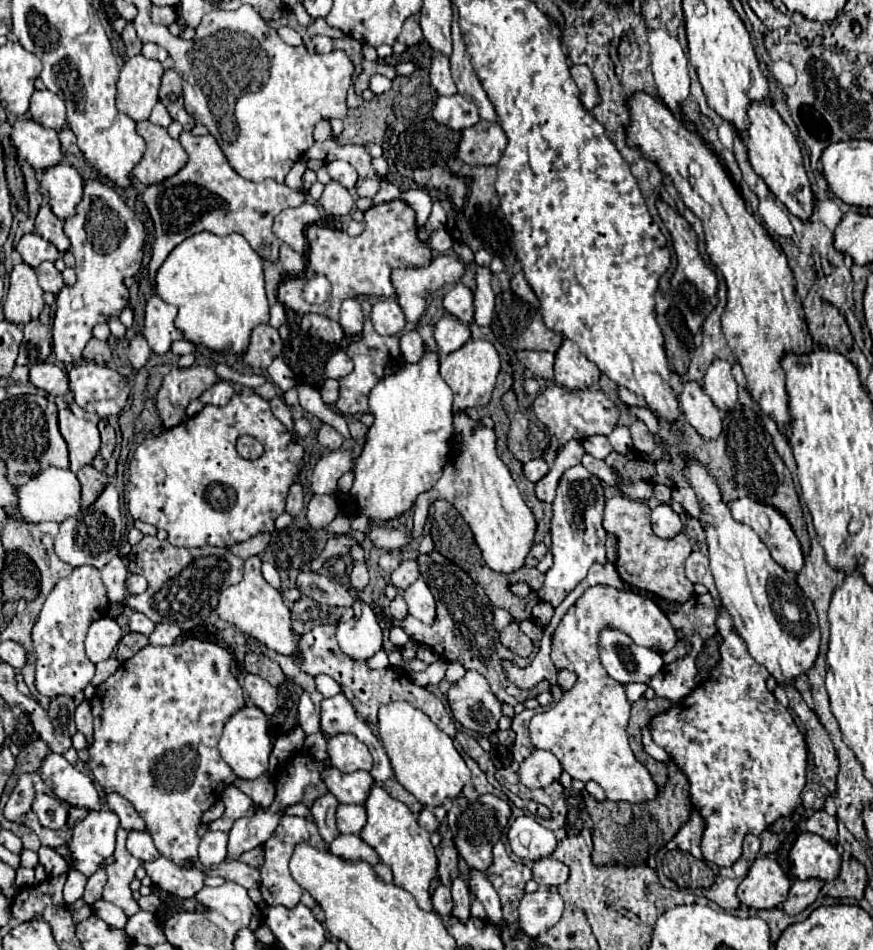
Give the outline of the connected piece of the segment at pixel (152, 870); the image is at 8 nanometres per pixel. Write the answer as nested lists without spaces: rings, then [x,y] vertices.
[[[166,857],[146,861],[144,869],[146,875],[152,879],[152,883],[156,883],[162,891],[178,895],[182,899],[194,897],[204,887],[204,873],[200,869],[178,867]]]

